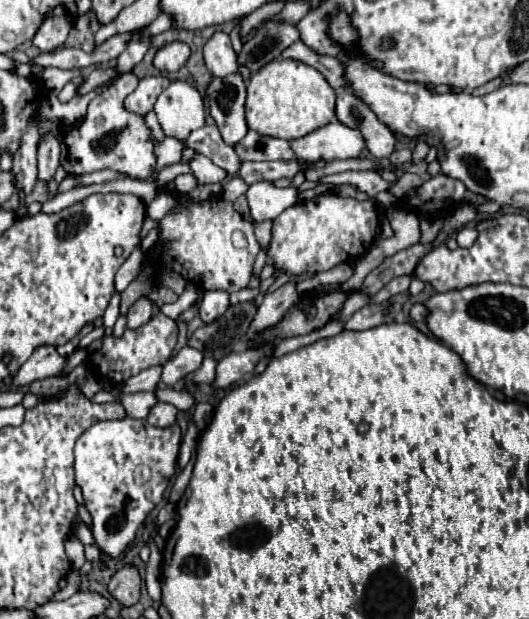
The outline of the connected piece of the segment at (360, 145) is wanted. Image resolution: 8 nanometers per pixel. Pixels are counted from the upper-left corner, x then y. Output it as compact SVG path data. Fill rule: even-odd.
M336 121L308 133L306 137L292 139L290 149L294 149L294 155L300 161L352 159L364 149L364 139L360 131Z

